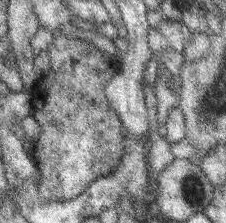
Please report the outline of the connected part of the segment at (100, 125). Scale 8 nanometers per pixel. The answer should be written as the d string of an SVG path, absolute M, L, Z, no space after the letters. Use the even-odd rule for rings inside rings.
M71 36L53 39L47 46L49 70L38 76L35 86L31 88L31 102L36 108L32 117L38 122L40 134L30 146L30 157L40 172L37 194L42 200L71 200L83 193L92 180L105 176L114 169L119 156L122 155L122 126L115 111L104 97L105 83L118 71L117 56L110 58L102 54L88 41L88 38L76 40Z

